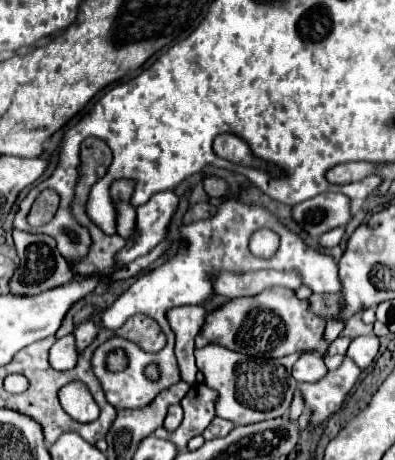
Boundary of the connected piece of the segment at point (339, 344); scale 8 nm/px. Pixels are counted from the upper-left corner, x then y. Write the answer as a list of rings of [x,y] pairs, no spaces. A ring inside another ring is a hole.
[[[339,336],[339,338],[335,338],[333,342],[331,342],[331,346],[329,346],[329,352],[327,352],[327,356],[333,356],[333,354],[343,354],[345,356],[345,352],[347,352],[347,348],[349,348],[349,338],[343,338],[343,336]]]

